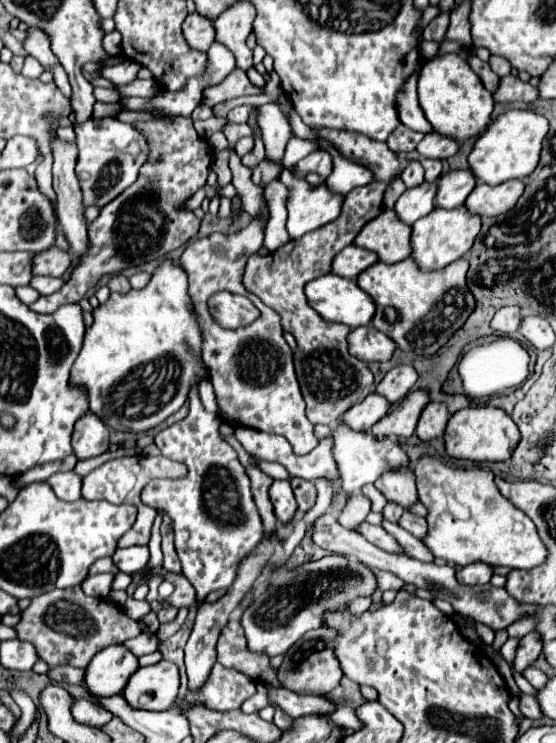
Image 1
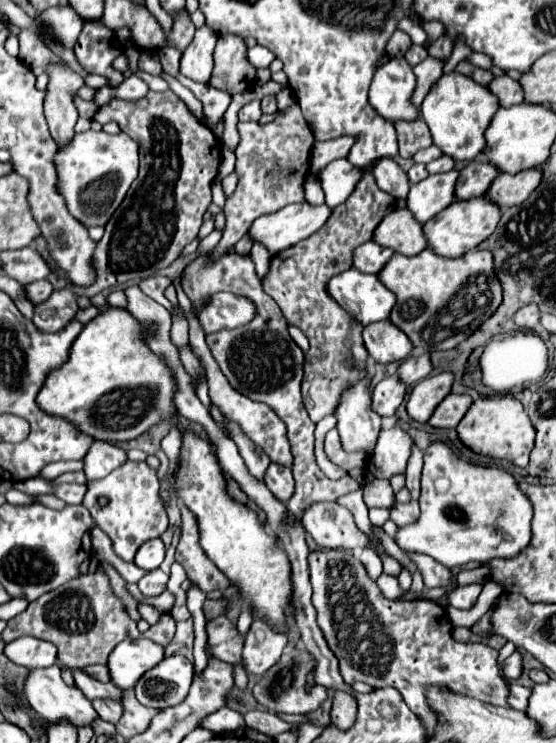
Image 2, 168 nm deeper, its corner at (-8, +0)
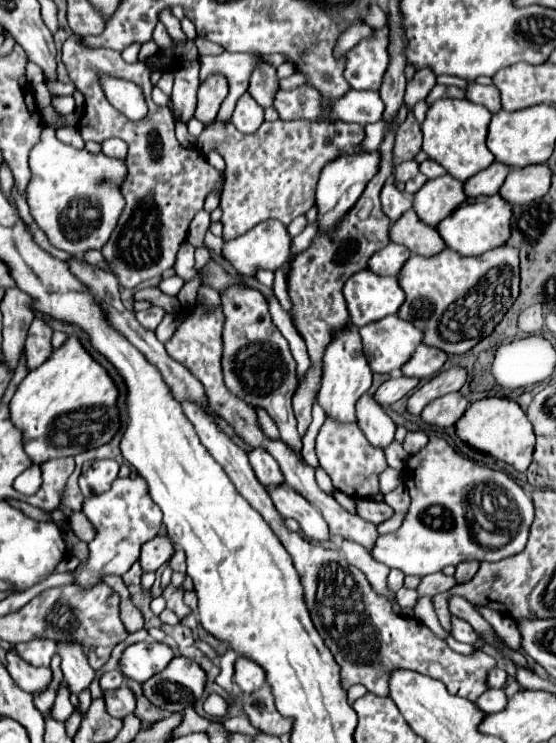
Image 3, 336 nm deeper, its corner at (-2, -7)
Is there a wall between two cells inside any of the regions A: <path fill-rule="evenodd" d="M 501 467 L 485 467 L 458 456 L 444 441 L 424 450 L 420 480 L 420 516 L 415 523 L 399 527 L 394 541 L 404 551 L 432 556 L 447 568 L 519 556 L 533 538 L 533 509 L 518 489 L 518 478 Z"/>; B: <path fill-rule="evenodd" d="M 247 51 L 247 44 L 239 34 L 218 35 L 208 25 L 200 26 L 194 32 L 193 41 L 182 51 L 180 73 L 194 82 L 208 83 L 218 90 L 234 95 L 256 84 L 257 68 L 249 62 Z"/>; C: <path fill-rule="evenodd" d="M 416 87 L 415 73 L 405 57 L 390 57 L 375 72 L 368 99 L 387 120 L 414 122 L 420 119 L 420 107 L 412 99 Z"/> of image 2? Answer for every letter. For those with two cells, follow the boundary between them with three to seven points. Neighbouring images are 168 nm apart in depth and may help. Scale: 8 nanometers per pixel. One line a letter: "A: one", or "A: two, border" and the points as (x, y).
A: one
B: two, border (218, 35), (213, 48), (213, 69), (208, 82)
C: one

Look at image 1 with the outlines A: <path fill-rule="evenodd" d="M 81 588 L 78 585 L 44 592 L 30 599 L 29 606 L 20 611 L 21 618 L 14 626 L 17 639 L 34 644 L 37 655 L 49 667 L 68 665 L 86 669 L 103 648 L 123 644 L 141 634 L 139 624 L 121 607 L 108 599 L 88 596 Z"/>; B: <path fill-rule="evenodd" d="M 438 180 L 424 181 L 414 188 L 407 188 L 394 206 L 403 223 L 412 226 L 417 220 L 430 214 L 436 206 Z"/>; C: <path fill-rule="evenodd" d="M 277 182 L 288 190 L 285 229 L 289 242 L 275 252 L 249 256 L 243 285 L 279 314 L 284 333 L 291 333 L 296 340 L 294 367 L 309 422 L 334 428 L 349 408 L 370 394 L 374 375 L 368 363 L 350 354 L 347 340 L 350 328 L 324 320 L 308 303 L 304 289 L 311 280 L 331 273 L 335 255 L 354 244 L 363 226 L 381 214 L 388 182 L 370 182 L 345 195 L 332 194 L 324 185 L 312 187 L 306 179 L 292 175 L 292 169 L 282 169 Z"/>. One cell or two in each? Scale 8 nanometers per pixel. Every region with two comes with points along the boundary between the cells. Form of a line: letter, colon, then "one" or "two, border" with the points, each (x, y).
A: one
B: one
C: two, border (344, 195), (340, 211), (334, 220), (307, 231), (299, 237), (289, 239)

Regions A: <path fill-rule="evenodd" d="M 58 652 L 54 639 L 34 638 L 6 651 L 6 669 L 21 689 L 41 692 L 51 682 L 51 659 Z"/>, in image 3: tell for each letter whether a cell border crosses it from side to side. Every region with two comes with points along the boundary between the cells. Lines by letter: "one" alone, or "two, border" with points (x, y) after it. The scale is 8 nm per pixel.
A: two, border (15, 646), (17, 653), (27, 661), (35, 666), (48, 667)

